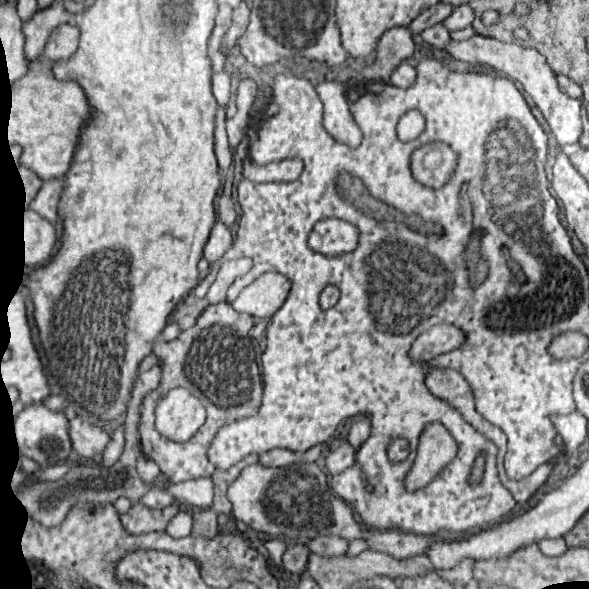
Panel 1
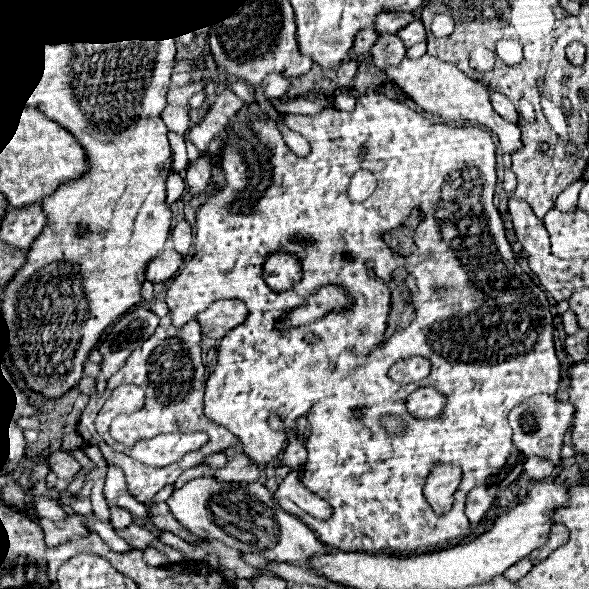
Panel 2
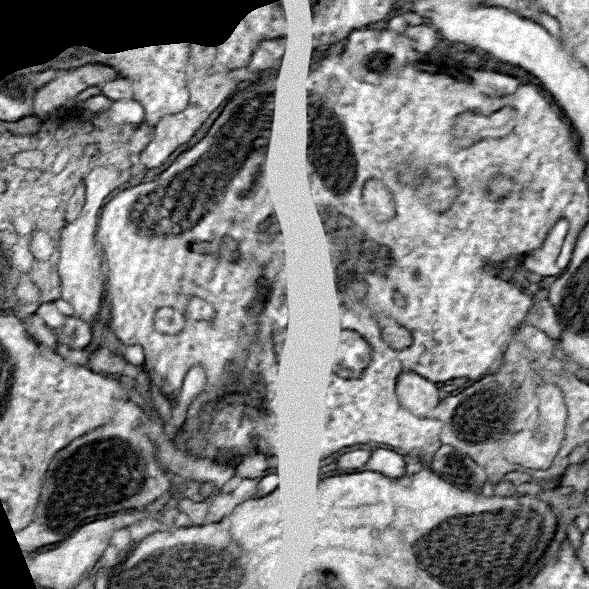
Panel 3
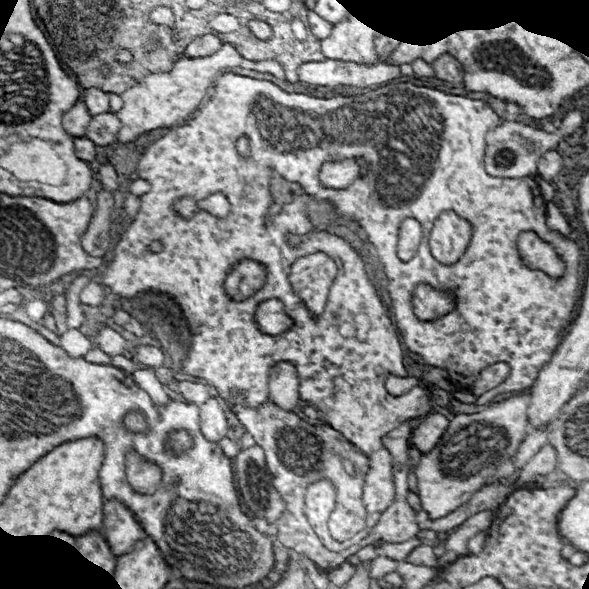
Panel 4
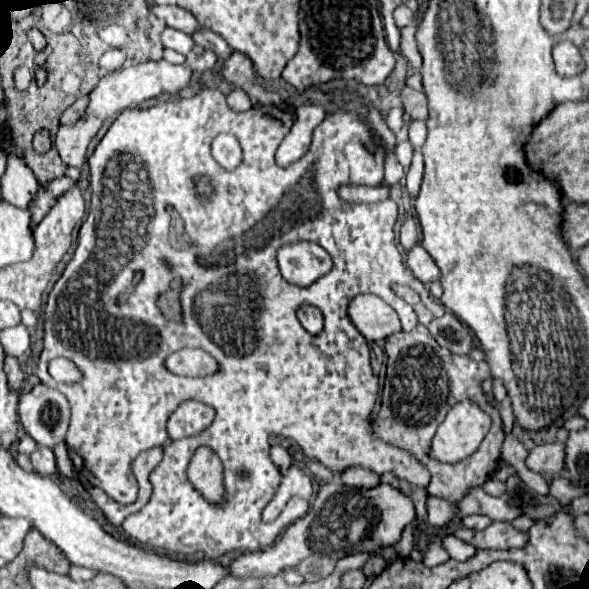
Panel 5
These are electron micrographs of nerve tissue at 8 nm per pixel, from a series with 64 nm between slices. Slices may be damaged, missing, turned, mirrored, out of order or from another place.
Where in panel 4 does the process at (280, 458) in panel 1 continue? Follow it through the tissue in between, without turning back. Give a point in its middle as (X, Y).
(428, 432)

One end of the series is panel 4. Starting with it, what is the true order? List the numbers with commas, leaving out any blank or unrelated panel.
4, 2, 3, 5, 1

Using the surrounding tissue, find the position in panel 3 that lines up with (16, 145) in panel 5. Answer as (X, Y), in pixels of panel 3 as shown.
(85, 128)

